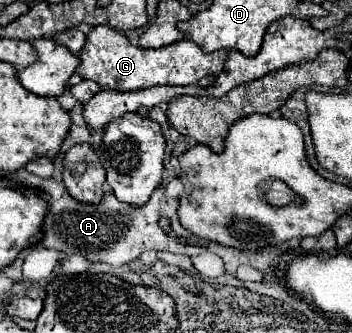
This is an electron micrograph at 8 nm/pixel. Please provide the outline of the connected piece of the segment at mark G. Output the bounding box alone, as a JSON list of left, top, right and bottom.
[76,25,228,91]

